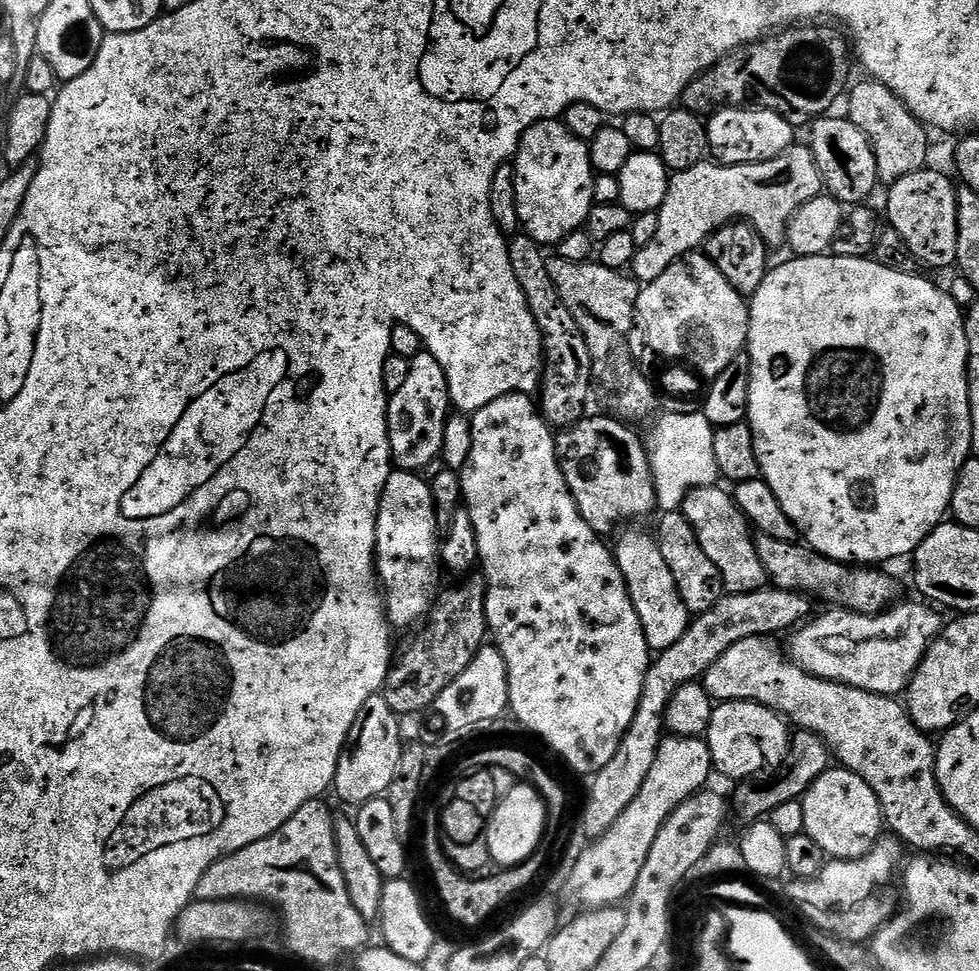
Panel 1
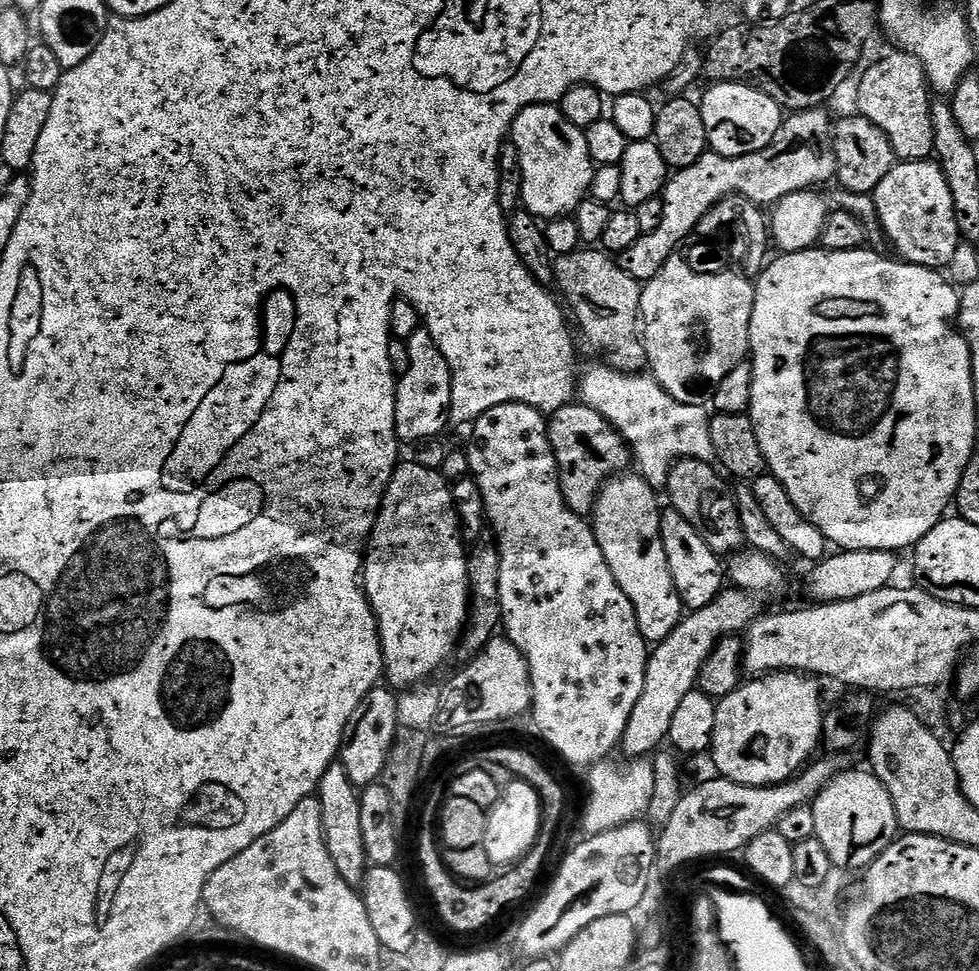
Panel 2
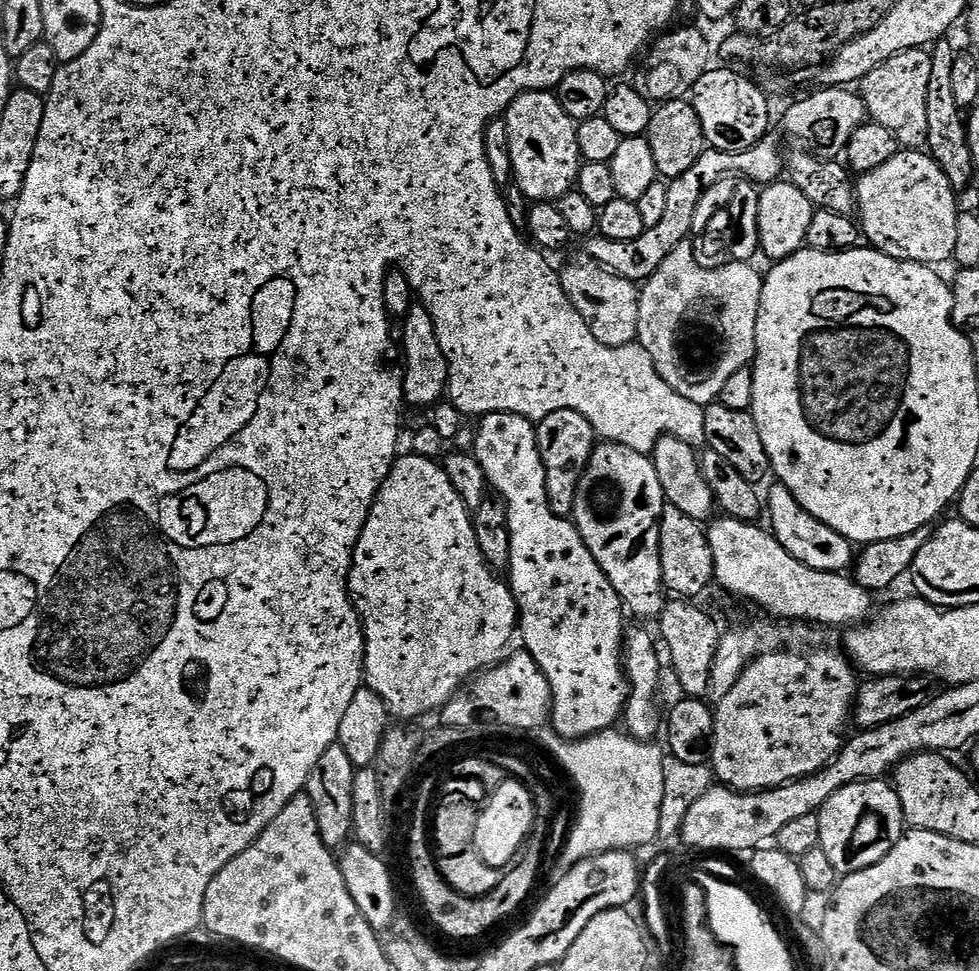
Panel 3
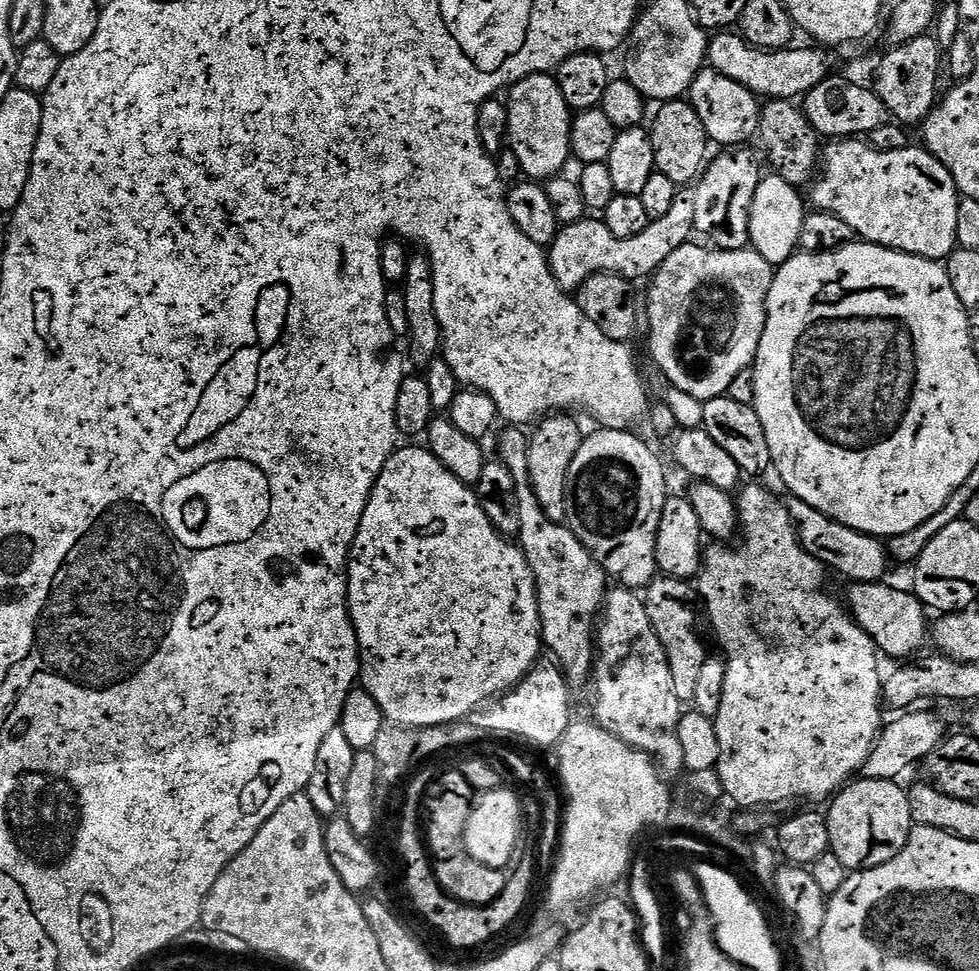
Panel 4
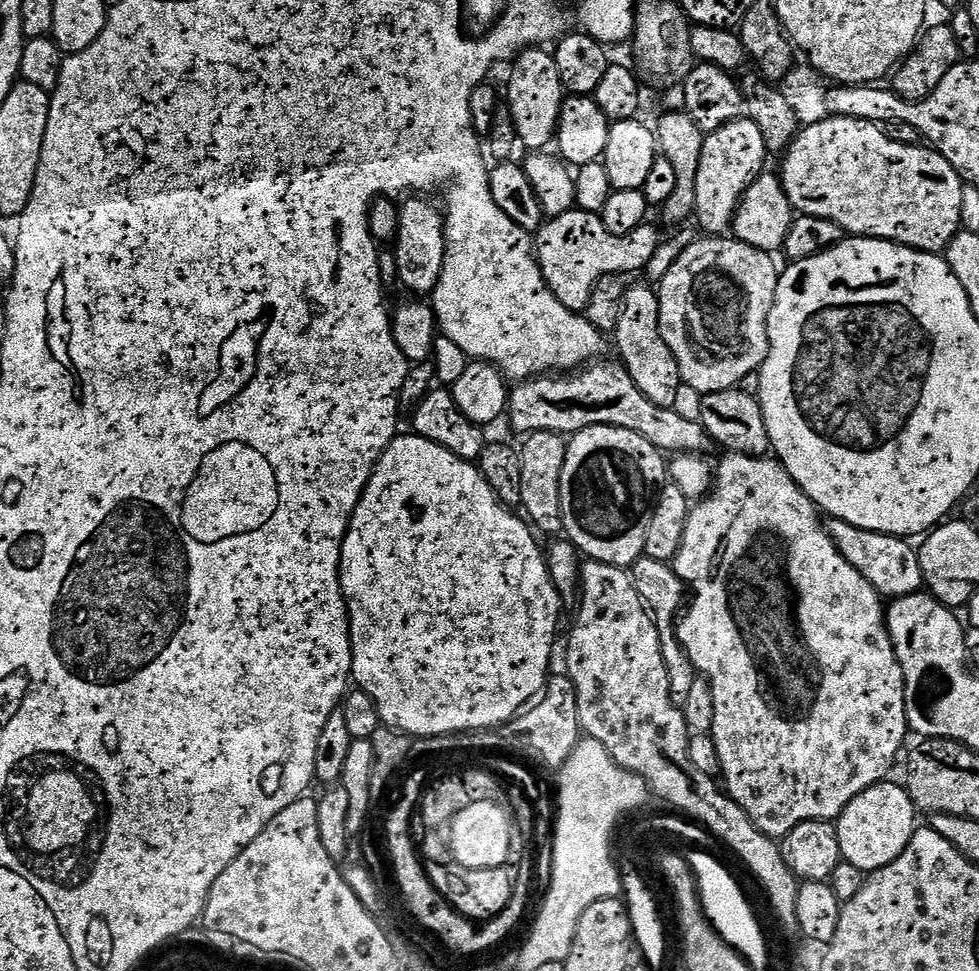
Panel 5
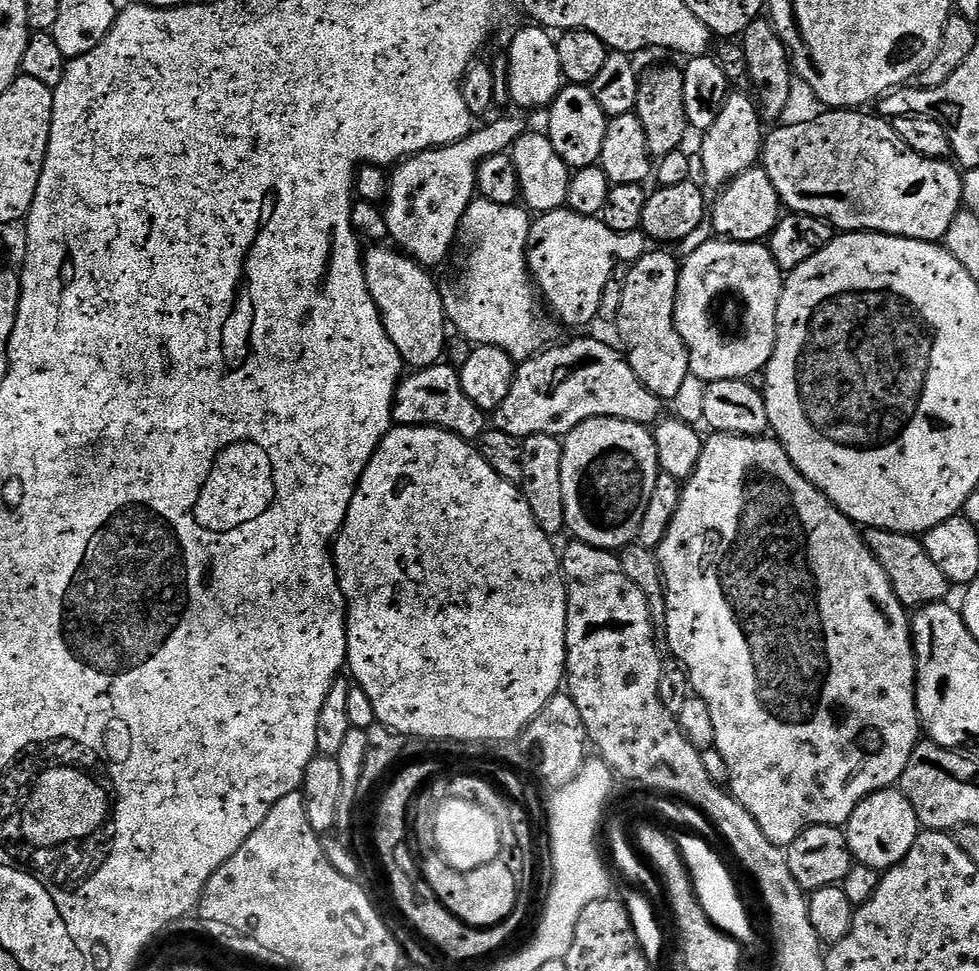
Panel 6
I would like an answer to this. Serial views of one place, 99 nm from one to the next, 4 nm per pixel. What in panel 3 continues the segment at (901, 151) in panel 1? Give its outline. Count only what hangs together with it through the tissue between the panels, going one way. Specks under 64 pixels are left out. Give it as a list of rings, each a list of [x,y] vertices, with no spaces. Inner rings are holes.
[[[915,48],[906,50],[878,66],[878,70],[870,70],[866,78],[858,85],[859,95],[864,98],[864,110],[870,117],[871,123],[886,126],[890,134],[894,134],[897,145],[908,150],[916,150],[927,141],[928,123],[926,122],[926,90],[930,90],[930,66],[932,65],[931,51]]]

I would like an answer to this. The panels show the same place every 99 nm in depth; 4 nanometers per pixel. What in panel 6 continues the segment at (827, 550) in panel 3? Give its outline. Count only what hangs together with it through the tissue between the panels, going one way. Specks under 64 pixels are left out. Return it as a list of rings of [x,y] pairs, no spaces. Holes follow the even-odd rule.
[[[869,528],[863,533],[868,548],[876,555],[882,570],[890,578],[898,598],[909,610],[919,610],[928,604],[947,601],[950,585],[942,570],[934,566],[934,558],[926,554],[923,543],[915,535],[907,532],[887,532],[881,528]]]

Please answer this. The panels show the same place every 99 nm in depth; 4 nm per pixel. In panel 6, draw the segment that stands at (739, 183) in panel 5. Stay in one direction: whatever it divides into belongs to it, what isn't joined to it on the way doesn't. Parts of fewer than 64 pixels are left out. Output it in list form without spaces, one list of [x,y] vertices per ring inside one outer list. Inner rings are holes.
[[[744,90],[729,91],[722,106],[722,114],[718,114],[714,126],[710,126],[702,133],[701,140],[704,141],[700,144],[698,168],[699,171],[700,168],[704,171],[703,187],[708,190],[722,190],[731,180],[738,178],[740,172],[757,167],[765,139],[766,128],[761,121],[760,109],[755,99]]]

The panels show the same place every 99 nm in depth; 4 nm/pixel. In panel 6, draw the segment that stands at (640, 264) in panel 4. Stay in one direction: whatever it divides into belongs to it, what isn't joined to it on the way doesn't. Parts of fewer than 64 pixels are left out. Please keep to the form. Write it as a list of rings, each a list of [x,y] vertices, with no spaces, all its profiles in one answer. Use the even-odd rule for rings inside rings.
[[[565,206],[537,215],[532,222],[530,238],[528,239],[528,271],[532,273],[532,279],[539,295],[552,307],[551,315],[561,325],[569,324],[572,328],[580,328],[583,324],[594,321],[600,315],[600,294],[604,287],[617,275],[616,267],[631,265],[640,259],[649,247],[650,241],[643,232],[615,232],[610,226],[604,224],[603,219],[595,216],[583,216],[573,212]]]

